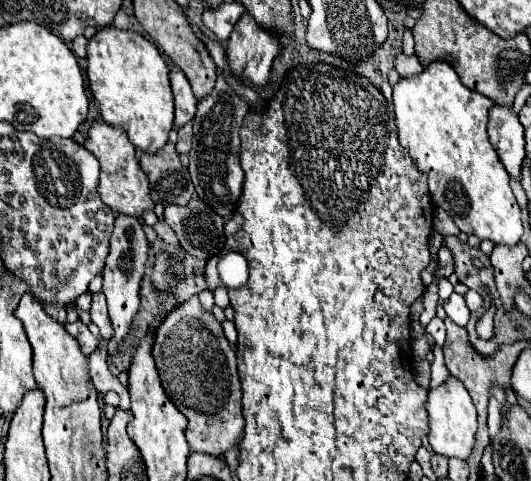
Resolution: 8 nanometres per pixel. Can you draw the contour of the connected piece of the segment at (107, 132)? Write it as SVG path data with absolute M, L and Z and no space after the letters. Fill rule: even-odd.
M96 120L88 132L88 142L84 144L86 150L90 150L98 162L100 162L100 198L102 202L112 208L116 214L126 214L134 218L142 218L146 210L154 210L154 202L150 198L150 186L148 176L140 170L136 148L128 140L126 132L120 128L110 128L110 124Z

